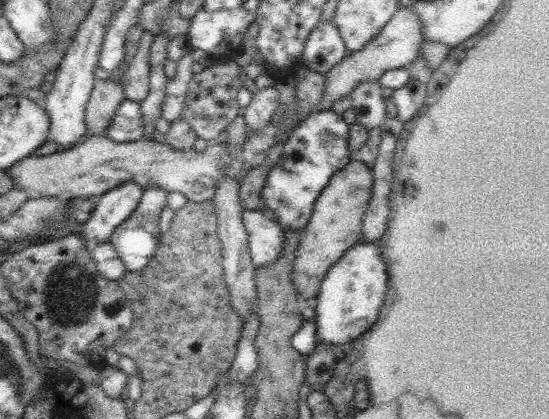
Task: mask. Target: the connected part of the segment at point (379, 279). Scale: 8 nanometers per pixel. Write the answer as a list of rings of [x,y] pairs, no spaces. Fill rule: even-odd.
[[[360,240],[344,252],[332,265],[320,284],[316,295],[315,324],[320,340],[347,347],[359,342],[361,335],[383,314],[382,304],[387,292],[388,272],[386,259],[376,242]]]

